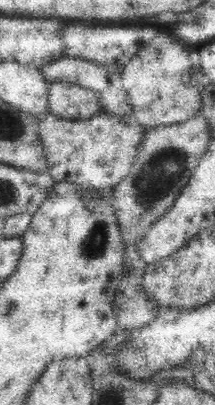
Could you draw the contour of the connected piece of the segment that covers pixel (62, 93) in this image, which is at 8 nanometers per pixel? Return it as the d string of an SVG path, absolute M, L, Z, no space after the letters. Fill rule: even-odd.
M50 83L48 109L62 119L87 120L101 113L96 92L78 84Z

